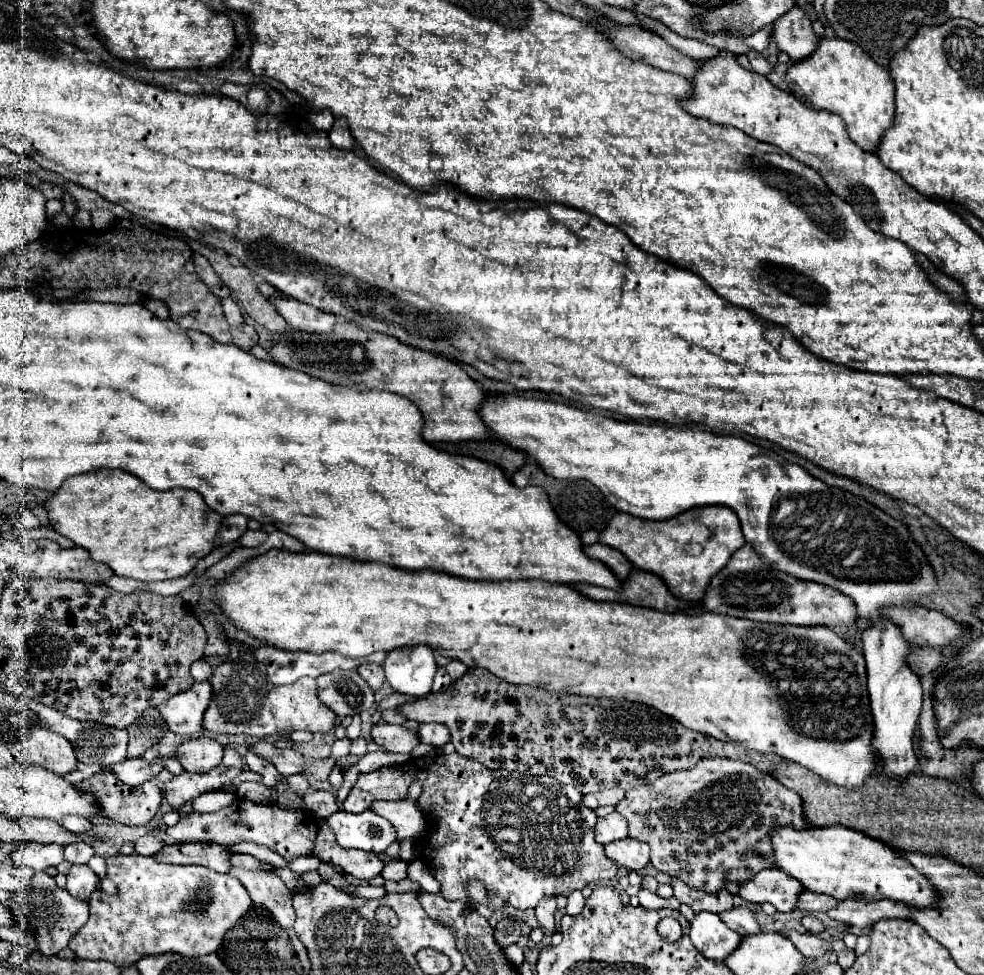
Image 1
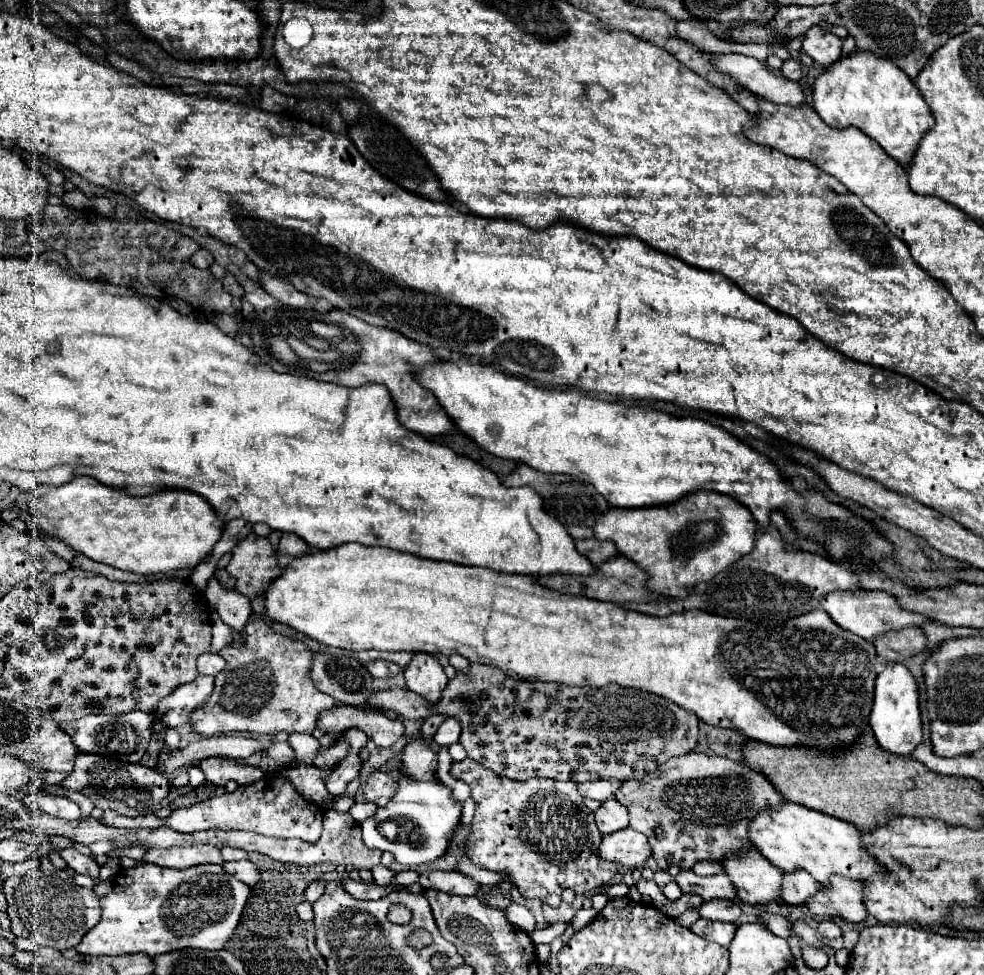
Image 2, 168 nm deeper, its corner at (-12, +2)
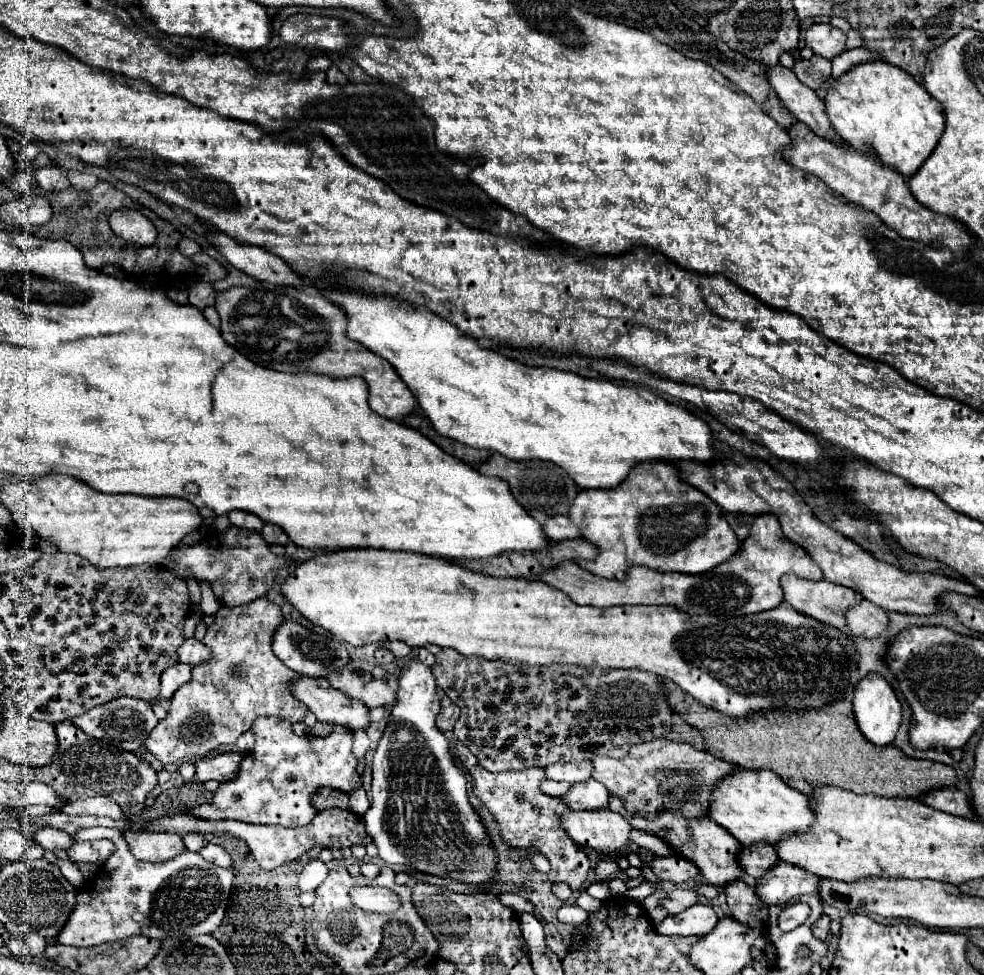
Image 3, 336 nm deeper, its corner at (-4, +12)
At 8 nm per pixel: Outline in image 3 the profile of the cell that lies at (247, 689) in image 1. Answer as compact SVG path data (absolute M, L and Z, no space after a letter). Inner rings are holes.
M266 597L248 605L220 607L202 641L210 649L210 661L192 667L192 679L172 695L168 715L146 739L146 747L156 759L176 763L184 757L206 757L224 743L236 743L260 715L276 715L290 723L304 721L306 705L288 691L288 683L300 675L282 665L270 647L278 621L282 621L282 611Z

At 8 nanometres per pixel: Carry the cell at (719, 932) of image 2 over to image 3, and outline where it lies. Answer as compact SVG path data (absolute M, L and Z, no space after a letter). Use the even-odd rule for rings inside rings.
M696 903L678 915L668 915L654 931L660 935L706 935L718 923L718 915L710 905Z

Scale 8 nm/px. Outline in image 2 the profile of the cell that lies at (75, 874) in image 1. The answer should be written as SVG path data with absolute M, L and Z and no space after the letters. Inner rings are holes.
M74 847L64 849L60 855L62 855L62 859L68 863L68 867L72 867L76 873L88 875L88 877L92 877L92 879L98 879L98 875L100 875L100 865L96 863L94 857L84 855L84 853L76 851Z

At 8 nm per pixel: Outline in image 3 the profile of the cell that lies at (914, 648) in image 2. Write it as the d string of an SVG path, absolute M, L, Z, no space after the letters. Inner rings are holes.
M860 601L844 611L846 625L852 635L874 639L888 627L888 613L870 601Z

